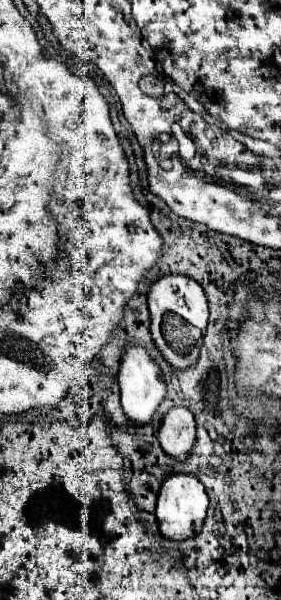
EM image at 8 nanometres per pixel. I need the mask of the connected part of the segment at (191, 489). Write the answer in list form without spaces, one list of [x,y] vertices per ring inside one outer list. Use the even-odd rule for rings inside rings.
[[[172,473],[164,479],[164,483],[160,487],[160,495],[158,495],[158,507],[156,507],[160,531],[164,537],[180,541],[180,539],[194,535],[196,531],[200,531],[200,527],[204,523],[206,509],[208,509],[208,495],[206,495],[204,485],[200,483],[200,479],[196,475]]]

